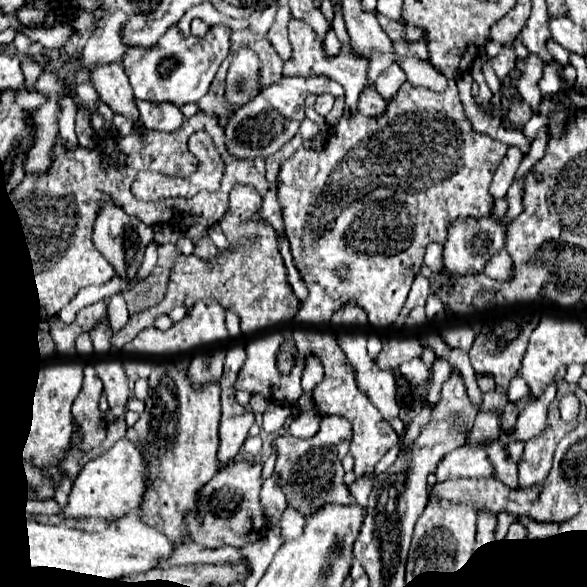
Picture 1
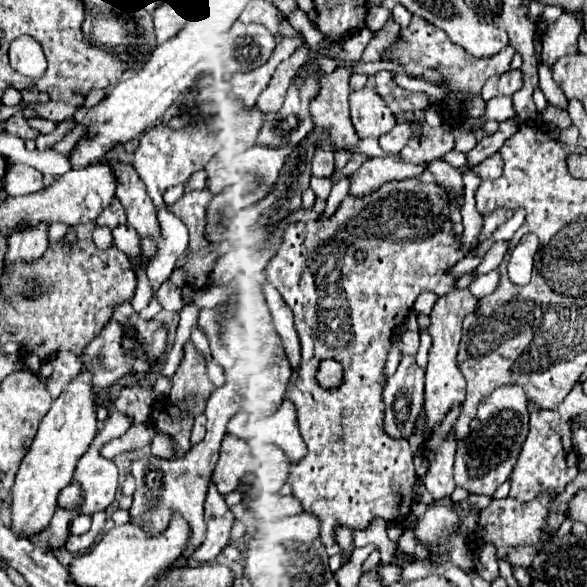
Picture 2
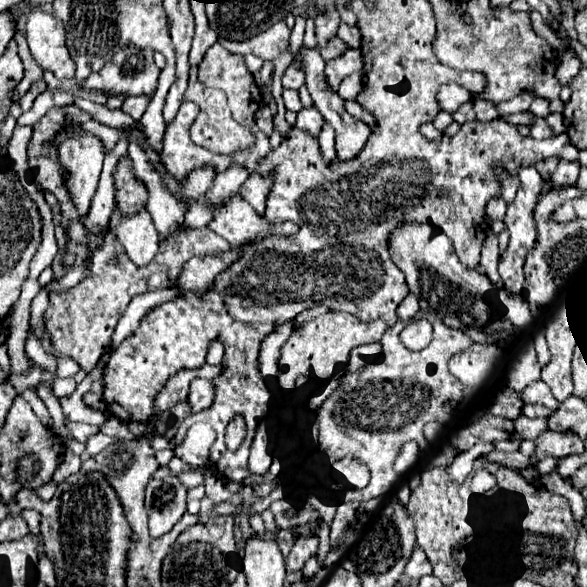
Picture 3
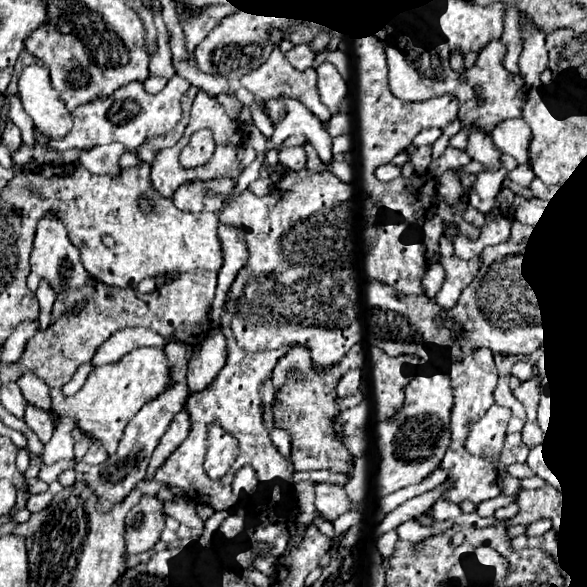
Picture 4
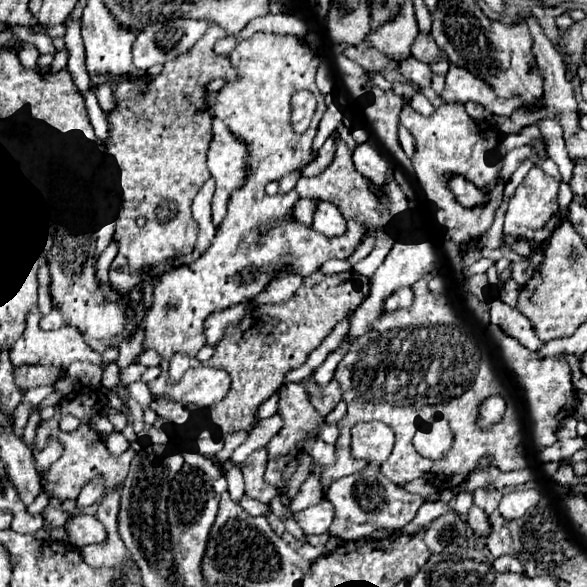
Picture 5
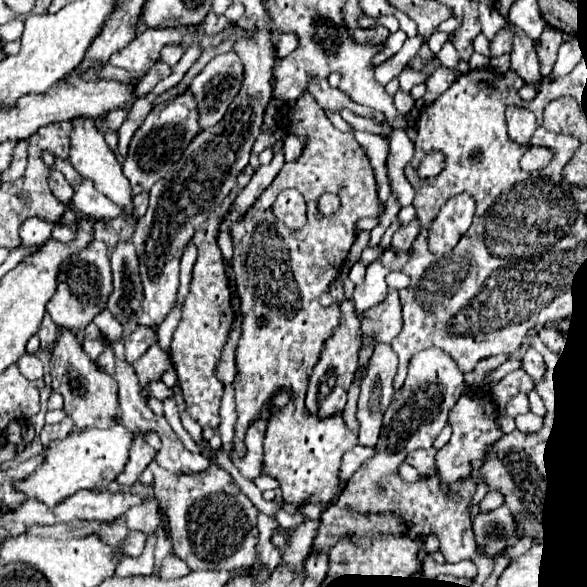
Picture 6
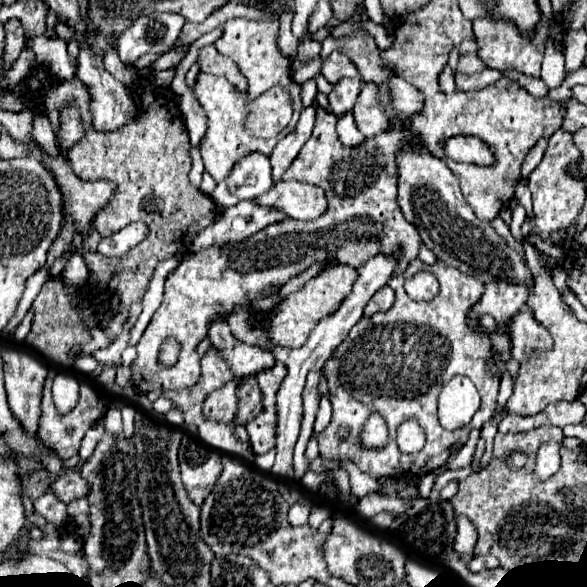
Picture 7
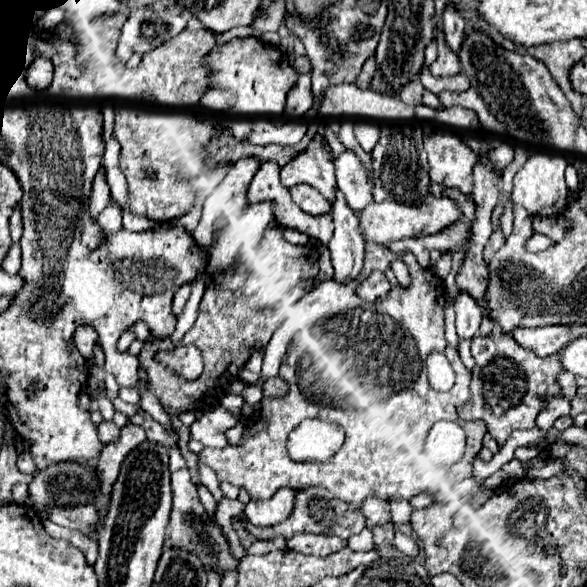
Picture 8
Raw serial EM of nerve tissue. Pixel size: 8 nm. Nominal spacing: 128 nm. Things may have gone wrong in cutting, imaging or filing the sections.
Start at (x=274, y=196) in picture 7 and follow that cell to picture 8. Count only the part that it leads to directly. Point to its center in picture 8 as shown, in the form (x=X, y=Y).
(x=311, y=201)

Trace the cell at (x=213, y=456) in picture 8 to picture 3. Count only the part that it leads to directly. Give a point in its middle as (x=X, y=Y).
(x=381, y=407)

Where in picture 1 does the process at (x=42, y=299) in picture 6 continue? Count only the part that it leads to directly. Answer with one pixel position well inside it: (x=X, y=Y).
(x=42, y=425)

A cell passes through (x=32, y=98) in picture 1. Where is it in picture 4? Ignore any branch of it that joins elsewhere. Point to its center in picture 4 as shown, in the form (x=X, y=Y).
(x=11, y=138)

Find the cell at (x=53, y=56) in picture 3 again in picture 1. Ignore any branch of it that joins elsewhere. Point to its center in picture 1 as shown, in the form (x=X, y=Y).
(x=111, y=82)

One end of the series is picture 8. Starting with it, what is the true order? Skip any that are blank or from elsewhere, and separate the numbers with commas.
8, 5, 7, 3, 4, 1, 2, 6

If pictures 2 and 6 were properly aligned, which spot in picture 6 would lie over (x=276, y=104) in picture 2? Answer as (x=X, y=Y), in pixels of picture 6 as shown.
(x=223, y=52)

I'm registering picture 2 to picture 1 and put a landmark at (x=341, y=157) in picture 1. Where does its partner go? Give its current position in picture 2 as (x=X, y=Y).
(x=332, y=215)

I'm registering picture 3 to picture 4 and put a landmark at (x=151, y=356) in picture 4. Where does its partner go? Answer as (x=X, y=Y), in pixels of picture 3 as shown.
(x=166, y=324)

